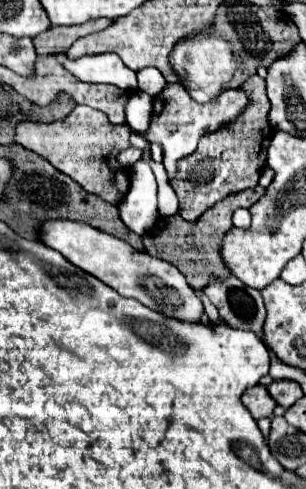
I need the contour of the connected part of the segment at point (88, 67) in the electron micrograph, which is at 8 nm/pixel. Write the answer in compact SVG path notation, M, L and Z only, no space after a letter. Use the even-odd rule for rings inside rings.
M115 53L83 56L77 60L65 58L65 54L53 54L59 64L67 66L73 76L85 82L107 82L117 84L123 90L137 88L137 74L123 64Z

